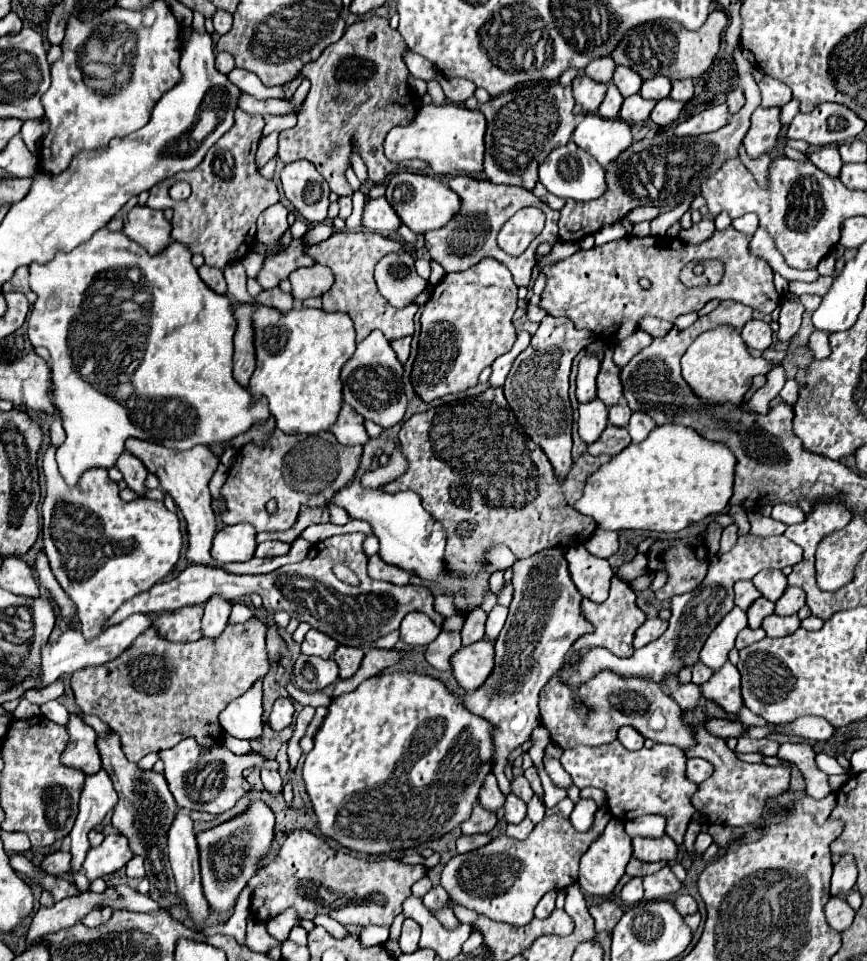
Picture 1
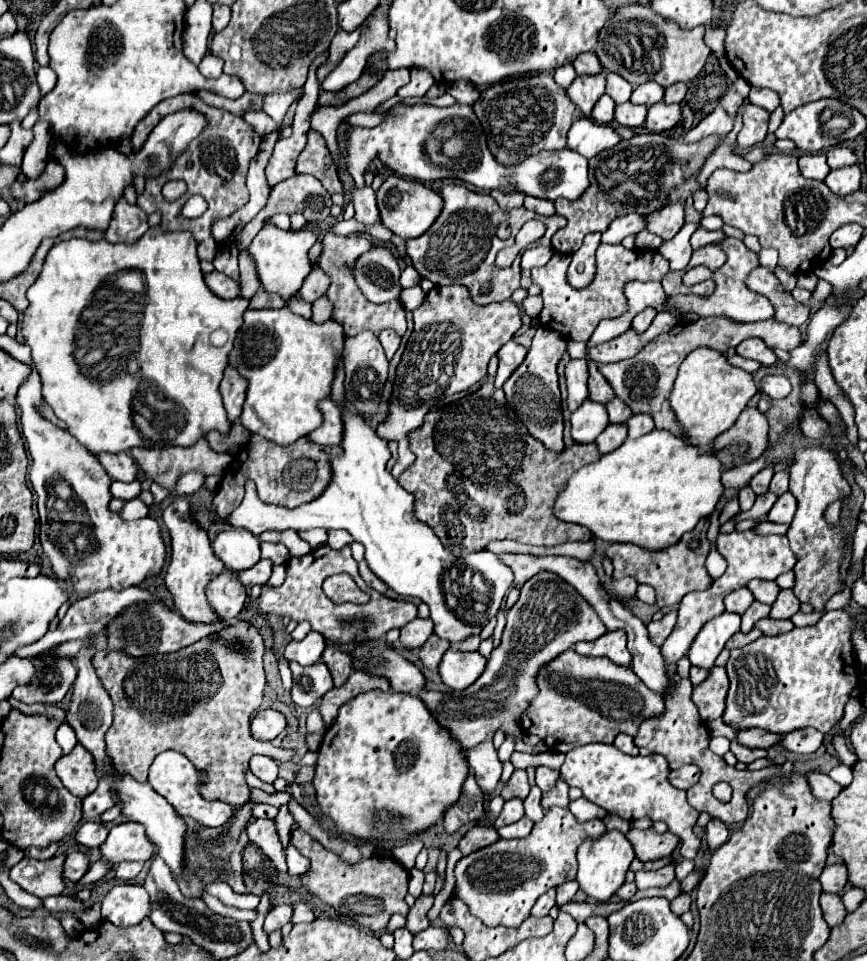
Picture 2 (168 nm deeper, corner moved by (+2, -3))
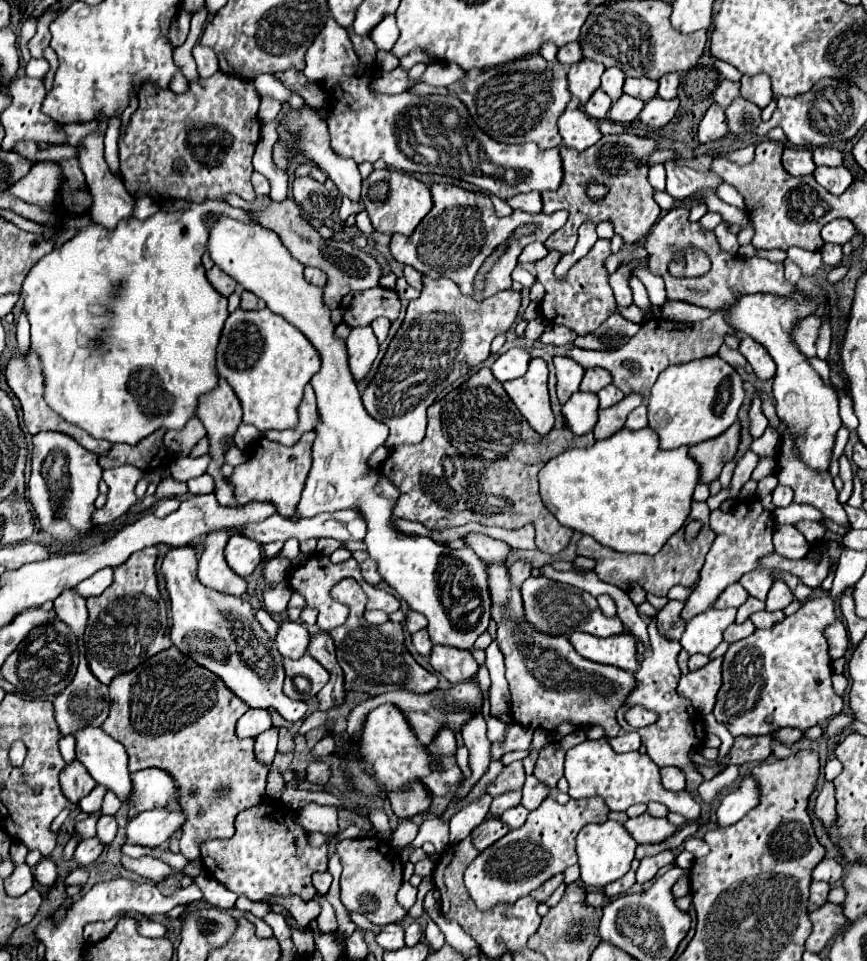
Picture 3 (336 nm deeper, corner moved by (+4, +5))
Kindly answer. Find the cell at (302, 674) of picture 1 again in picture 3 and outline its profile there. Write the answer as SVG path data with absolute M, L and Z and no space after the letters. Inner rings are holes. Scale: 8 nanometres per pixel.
M302 655L300 659L284 659L284 693L290 699L306 701L308 697L314 697L326 683L328 683L328 671L318 663L312 661L312 657Z

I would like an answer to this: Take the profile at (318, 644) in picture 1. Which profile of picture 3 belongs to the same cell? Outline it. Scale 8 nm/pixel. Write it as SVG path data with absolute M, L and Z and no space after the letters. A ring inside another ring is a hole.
M286 621L280 625L274 643L282 657L300 659L308 649L308 637L310 637L310 633L302 623Z

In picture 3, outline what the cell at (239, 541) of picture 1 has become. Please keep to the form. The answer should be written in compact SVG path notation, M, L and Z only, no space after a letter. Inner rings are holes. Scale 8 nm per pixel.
M236 533L228 539L224 555L232 571L236 571L240 577L248 577L258 567L262 559L262 549L260 543Z

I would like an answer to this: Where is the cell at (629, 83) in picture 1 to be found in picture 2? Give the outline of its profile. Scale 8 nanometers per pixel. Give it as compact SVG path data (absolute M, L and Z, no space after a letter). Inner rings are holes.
M608 73L608 85L606 85L606 93L614 99L616 105L620 103L626 103L632 95L632 85L624 79L624 77L618 77L616 73Z

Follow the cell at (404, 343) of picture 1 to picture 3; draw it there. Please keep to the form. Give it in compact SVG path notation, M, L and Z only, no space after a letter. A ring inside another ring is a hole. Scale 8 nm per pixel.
M380 317L380 319L374 319L372 323L370 323L370 327L374 329L374 333L376 333L376 337L378 337L378 341L382 343L386 337L388 337L388 329L390 329L390 321L386 319L386 317Z

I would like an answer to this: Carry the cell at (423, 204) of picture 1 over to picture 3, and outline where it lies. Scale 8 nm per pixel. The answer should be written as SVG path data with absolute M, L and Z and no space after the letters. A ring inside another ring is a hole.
M384 169L384 171L372 171L372 175L364 179L362 203L376 231L388 233L388 235L394 235L394 233L410 235L424 219L424 215L428 215L428 211L432 209L432 195L430 195L430 187L420 179L406 175L402 171Z

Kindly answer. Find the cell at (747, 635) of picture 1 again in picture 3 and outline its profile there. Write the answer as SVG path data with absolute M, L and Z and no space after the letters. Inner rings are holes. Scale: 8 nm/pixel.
M748 619L746 623L742 623L742 625L730 625L726 631L724 631L724 641L728 641L728 643L734 643L734 641L740 641L740 639L744 639L744 637L748 637L752 631L754 631L756 627L752 625L752 621Z

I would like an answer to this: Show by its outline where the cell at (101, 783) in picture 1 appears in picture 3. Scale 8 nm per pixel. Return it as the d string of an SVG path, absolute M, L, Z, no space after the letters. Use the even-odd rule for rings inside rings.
M96 785L96 787L92 789L92 793L90 793L90 795L86 795L84 799L80 799L80 803L78 803L78 805L80 805L80 809L82 809L82 811L86 811L86 813L100 811L104 795L106 795L104 785Z

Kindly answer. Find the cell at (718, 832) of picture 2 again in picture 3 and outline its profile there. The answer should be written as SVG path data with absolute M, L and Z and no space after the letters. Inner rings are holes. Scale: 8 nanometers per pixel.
M748 775L748 777L744 777L744 781L740 783L740 787L736 791L732 791L730 795L726 795L722 799L720 807L716 809L718 825L728 827L728 825L740 821L752 807L756 807L756 803L758 803L758 789L756 789L752 775Z

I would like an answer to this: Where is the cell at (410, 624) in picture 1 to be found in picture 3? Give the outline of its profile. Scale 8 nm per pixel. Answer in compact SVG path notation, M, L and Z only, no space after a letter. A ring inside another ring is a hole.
M410 611L408 613L408 617L406 617L406 631L412 635L412 633L416 633L416 631L420 631L420 629L424 629L426 627L426 617L422 615L422 613L416 613L416 611Z

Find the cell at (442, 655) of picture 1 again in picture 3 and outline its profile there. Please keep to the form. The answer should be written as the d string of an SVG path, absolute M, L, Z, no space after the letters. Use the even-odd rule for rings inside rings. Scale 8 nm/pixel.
M420 629L418 633L414 633L414 635L412 635L412 641L414 641L414 647L416 647L416 651L418 651L420 655L424 655L424 657L430 655L430 651L432 651L434 645L432 645L426 629Z

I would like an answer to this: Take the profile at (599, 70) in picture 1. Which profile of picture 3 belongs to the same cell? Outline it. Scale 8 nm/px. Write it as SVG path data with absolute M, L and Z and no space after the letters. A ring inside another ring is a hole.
M580 43L564 45L564 47L560 47L560 51L558 51L558 61L560 61L562 65L566 65L566 67L570 67L570 65L582 61L582 59L584 59L584 55L582 55Z

